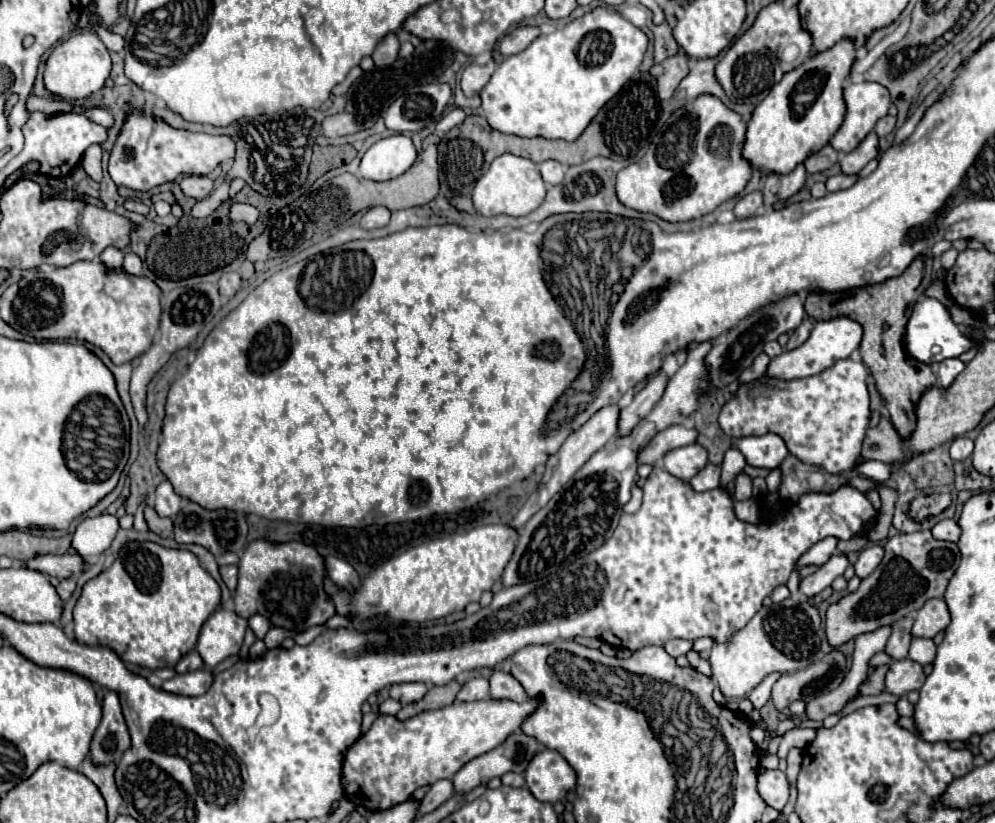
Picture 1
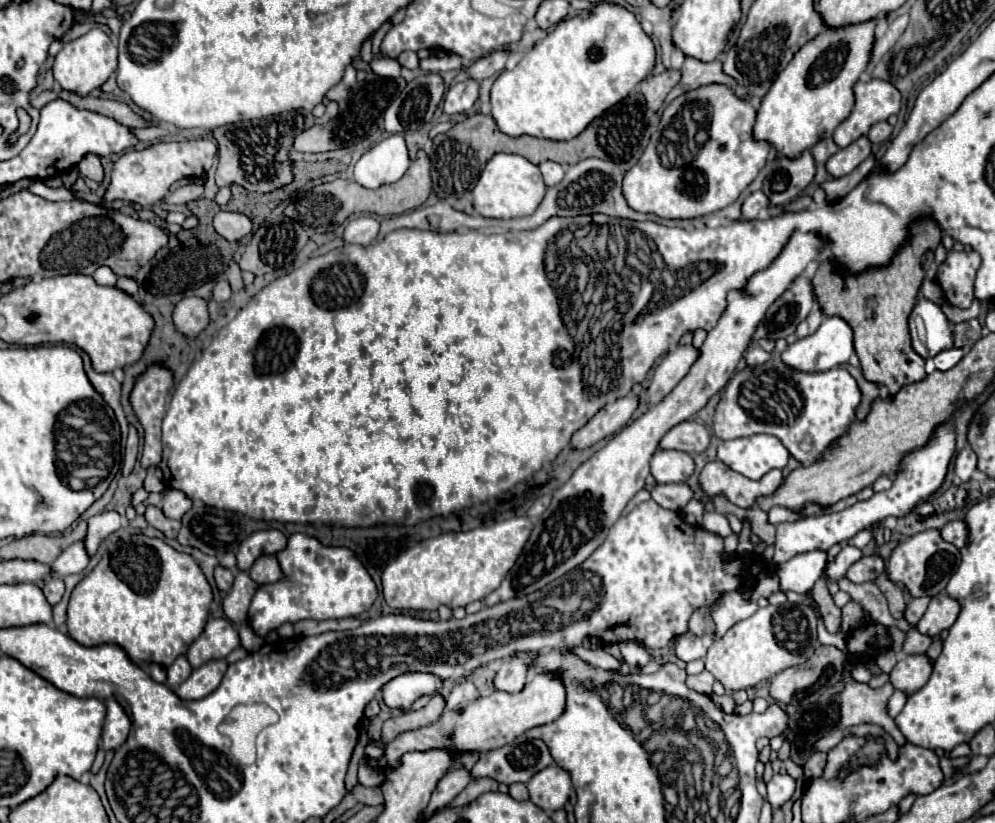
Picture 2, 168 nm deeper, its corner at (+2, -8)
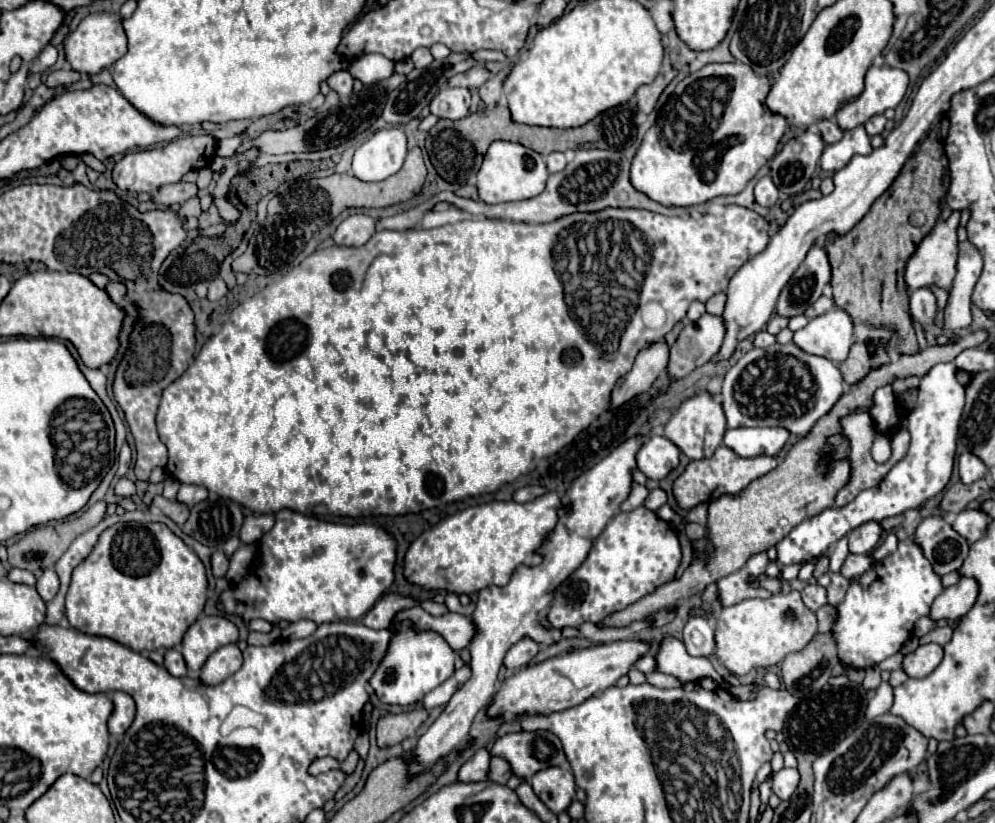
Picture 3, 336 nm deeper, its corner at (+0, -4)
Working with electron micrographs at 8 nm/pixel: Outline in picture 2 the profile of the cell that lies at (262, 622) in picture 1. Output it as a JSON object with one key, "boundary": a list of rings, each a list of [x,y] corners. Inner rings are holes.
{"boundary":[[[294,533],[276,555],[282,579],[276,583],[260,585],[252,597],[248,621],[258,635],[278,629],[282,623],[296,623],[300,619],[340,619],[358,617],[366,613],[378,597],[378,587],[366,567],[358,563],[358,555],[348,547],[326,547],[318,539],[304,533]]]}

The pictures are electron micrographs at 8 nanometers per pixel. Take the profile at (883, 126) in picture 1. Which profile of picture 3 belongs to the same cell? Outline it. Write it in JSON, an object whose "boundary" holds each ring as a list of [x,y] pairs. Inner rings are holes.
{"boundary":[[[874,115],[864,127],[866,127],[866,133],[870,137],[874,137],[874,135],[880,135],[884,131],[884,125],[886,125],[886,117],[884,115]]]}

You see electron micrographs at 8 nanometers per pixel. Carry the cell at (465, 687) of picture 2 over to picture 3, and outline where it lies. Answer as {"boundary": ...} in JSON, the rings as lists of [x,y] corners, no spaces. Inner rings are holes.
{"boundary":[[[464,665],[462,669],[458,669],[452,677],[448,677],[440,687],[436,687],[434,691],[430,691],[424,699],[422,699],[422,705],[426,709],[434,709],[434,707],[442,707],[450,701],[450,697],[470,679],[470,667]]]}

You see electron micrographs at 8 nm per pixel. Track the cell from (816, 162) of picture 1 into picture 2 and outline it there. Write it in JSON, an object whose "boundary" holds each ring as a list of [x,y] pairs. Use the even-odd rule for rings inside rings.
{"boundary":[[[826,137],[826,139],[820,139],[814,147],[812,147],[812,155],[816,161],[826,161],[830,155],[834,155],[838,151],[838,145],[834,143],[832,137]]]}

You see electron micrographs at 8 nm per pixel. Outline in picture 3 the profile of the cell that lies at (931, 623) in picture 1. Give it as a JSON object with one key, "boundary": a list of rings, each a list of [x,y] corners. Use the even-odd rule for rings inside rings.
{"boundary":[[[960,577],[960,581],[956,585],[944,589],[934,599],[932,609],[930,609],[930,619],[932,621],[940,621],[940,619],[956,621],[956,619],[964,617],[972,609],[976,595],[978,595],[976,581],[968,579],[968,577]]]}

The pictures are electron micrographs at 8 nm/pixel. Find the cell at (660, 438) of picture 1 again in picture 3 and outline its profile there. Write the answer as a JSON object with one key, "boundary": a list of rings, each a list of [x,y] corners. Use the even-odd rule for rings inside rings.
{"boundary":[[[700,393],[680,405],[680,409],[670,417],[670,421],[664,427],[664,437],[668,437],[682,453],[686,453],[690,459],[702,459],[711,457],[715,450],[722,444],[724,433],[727,429],[724,411],[720,403],[712,399],[710,393]]]}

